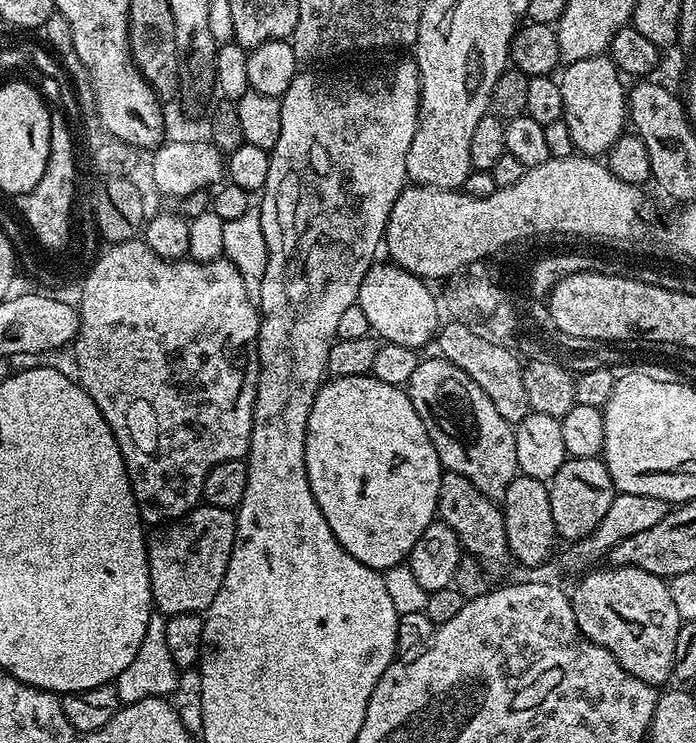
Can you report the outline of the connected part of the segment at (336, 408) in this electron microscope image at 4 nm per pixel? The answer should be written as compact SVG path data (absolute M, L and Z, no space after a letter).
M351 376L350 378L329 379L320 385L314 398L314 406L310 410L310 418L306 426L306 474L310 482L310 490L314 494L314 502L318 502L318 510L322 510L322 518L330 522L330 530L334 530L334 538L358 562L377 570L393 568L396 564L407 561L410 550L414 550L414 542L422 538L422 530L437 519L436 503L438 502L438 486L442 475L442 465L434 446L430 442L430 434L426 434L426 426L422 426L422 418L418 418L418 410L414 410L414 402L410 402L407 391L399 384L387 384L377 376Z

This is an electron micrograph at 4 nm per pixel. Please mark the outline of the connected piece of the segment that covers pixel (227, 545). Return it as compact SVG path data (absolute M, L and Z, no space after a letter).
M213 504L197 506L167 526L153 527L146 539L155 611L166 617L207 612L210 602L214 602L214 594L218 594L222 586L222 578L226 578L235 537L235 511L216 508Z

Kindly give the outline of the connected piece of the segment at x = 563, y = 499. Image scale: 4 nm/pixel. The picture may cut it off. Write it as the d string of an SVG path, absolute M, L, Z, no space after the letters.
M571 457L558 466L558 474L554 474L548 484L550 494L550 514L554 514L556 535L561 541L571 542L586 538L602 522L606 510L610 510L610 502L614 502L617 491L610 478L608 468L603 459Z

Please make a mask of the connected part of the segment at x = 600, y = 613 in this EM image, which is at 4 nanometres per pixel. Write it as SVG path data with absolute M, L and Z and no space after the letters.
M629 564L607 566L584 576L570 599L580 632L598 646L610 650L622 668L642 678L642 682L661 686L673 679L674 642L678 642L680 615L670 598L668 580Z

